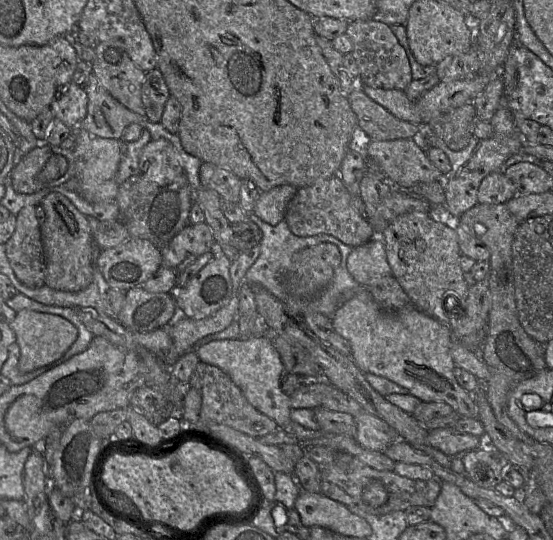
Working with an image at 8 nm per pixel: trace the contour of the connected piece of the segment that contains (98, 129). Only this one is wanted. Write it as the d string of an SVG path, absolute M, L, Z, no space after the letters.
M93 71L84 89L88 95L88 109L86 117L80 122L80 127L93 135L121 140L128 125L138 123L144 128L145 122L149 121L145 115L129 110L114 98Z

